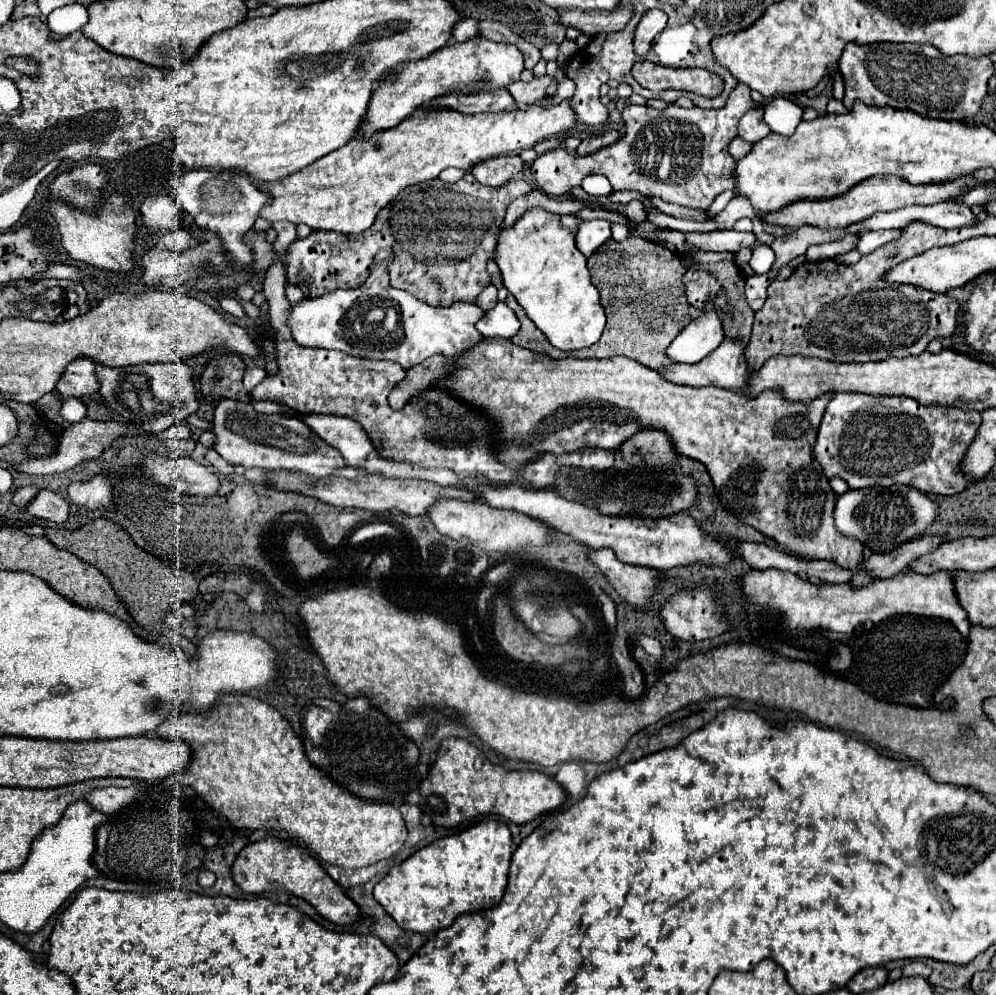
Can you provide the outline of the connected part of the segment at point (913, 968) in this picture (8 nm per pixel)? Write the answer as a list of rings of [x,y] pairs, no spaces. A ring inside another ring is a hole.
[[[908,962],[908,964],[904,964],[904,976],[928,978],[930,976],[930,968],[924,962]]]

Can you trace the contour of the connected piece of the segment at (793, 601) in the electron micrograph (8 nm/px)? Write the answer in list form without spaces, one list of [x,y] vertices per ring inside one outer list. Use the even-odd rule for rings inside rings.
[[[750,570],[744,580],[742,580],[742,594],[746,596],[746,600],[754,606],[760,606],[760,608],[774,608],[774,610],[780,610],[782,616],[784,616],[784,626],[786,628],[828,628],[832,632],[842,632],[842,634],[852,634],[856,626],[860,626],[860,622],[882,622],[890,616],[896,616],[896,614],[918,614],[918,616],[936,616],[936,618],[946,618],[950,620],[958,632],[962,636],[968,636],[968,630],[970,630],[970,622],[968,622],[968,616],[966,612],[960,608],[958,600],[956,600],[956,594],[954,594],[954,588],[952,588],[952,578],[948,572],[934,572],[934,574],[928,574],[928,576],[920,576],[916,572],[898,572],[894,574],[894,578],[886,578],[886,580],[876,580],[874,584],[868,584],[868,586],[862,586],[862,588],[850,588],[850,584],[828,584],[828,582],[822,582],[822,584],[810,584],[808,580],[800,578],[798,574],[792,574],[792,572],[782,572],[782,570]]]

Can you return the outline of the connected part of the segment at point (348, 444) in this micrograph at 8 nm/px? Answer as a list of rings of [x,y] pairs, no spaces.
[[[306,414],[302,420],[316,432],[322,440],[338,448],[346,460],[346,464],[360,466],[370,450],[374,446],[370,444],[370,438],[366,436],[364,428],[344,416],[318,416],[318,414]]]

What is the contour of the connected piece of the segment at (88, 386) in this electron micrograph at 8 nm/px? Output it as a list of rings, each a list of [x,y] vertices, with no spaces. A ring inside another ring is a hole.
[[[78,358],[68,364],[56,384],[56,392],[62,396],[62,400],[84,398],[98,392],[95,365],[96,363],[88,358]]]

